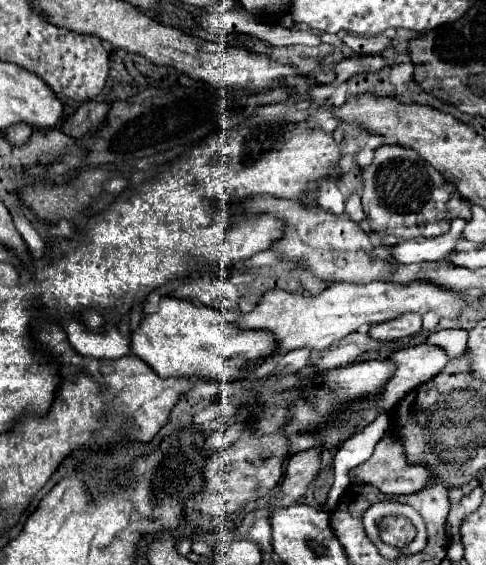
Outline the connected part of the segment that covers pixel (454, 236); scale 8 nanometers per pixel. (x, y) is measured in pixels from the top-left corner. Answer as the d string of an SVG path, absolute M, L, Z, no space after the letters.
M454 220L450 232L436 238L410 238L410 240L394 240L394 258L404 264L414 262L434 262L446 260L458 242L464 240L466 220Z

